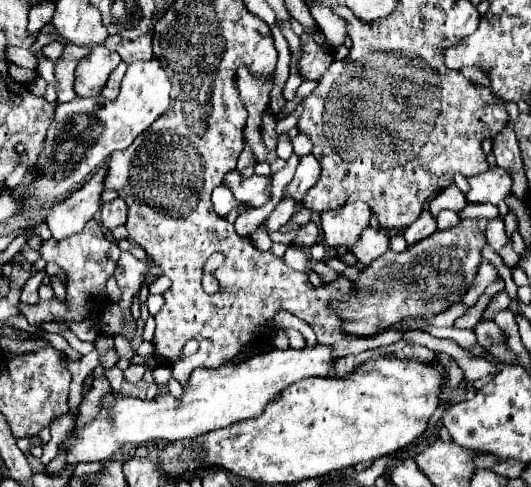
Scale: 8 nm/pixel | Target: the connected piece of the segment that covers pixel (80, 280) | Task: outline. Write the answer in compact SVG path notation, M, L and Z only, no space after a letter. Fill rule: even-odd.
M88 221L84 231L80 231L74 237L56 241L56 239L48 239L42 243L40 247L42 259L44 261L52 261L56 263L68 277L66 281L66 299L58 299L52 297L50 301L38 301L34 305L28 303L18 303L18 311L22 315L26 315L30 325L40 325L40 323L48 323L48 321L56 321L56 319L64 319L64 321L84 321L88 317L88 313L96 313L96 309L100 307L104 295L104 285L106 281L114 275L116 269L116 261L120 259L120 249L114 241L108 239L108 235L104 233L102 225L98 221Z

